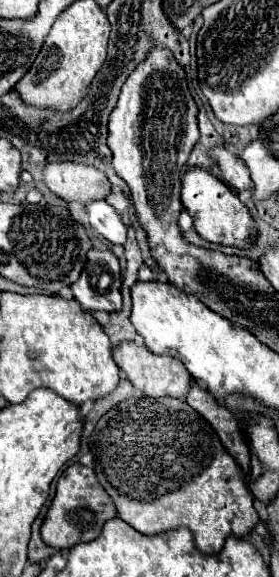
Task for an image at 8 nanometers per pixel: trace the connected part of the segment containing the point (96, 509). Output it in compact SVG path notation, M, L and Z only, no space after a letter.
M73 463L61 473L57 481L57 493L41 525L41 537L55 549L71 549L77 543L93 541L101 533L105 521L113 517L117 517L117 509L105 489L97 483L93 467Z

